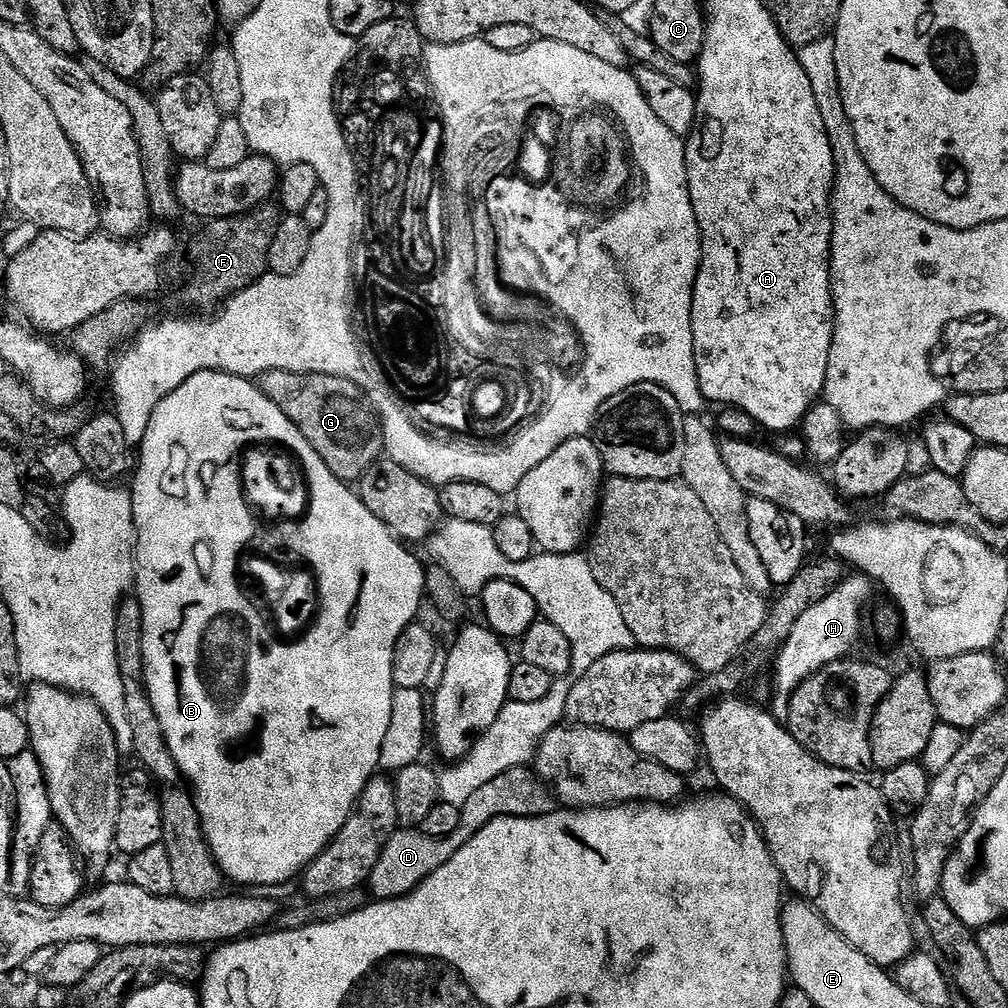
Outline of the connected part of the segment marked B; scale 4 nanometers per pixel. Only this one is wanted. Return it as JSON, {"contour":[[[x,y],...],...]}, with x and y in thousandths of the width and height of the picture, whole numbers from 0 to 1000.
{"contour":[[[197,369],[177,387],[170,389],[153,407],[151,414],[147,416],[145,431],[141,438],[137,441],[139,448],[139,461],[134,461],[133,468],[136,468],[135,477],[129,480],[131,489],[131,505],[133,506],[133,518],[135,519],[135,578],[133,580],[133,591],[139,601],[139,632],[141,633],[141,653],[143,654],[143,680],[147,683],[147,691],[153,700],[153,708],[161,720],[161,728],[165,732],[165,740],[173,752],[173,756],[179,762],[179,769],[185,775],[188,783],[188,789],[194,797],[194,804],[198,809],[198,818],[202,820],[202,832],[210,840],[212,851],[216,855],[219,866],[226,869],[234,877],[251,877],[251,882],[262,883],[265,877],[282,877],[285,873],[290,873],[299,868],[306,860],[312,850],[317,848],[317,844],[324,839],[339,823],[339,819],[345,814],[345,809],[353,801],[355,792],[369,771],[374,769],[377,762],[377,745],[379,735],[383,732],[383,723],[387,721],[387,700],[389,699],[389,688],[391,680],[389,678],[389,662],[391,661],[391,641],[399,629],[414,614],[417,607],[417,598],[420,600],[423,595],[421,586],[422,561],[417,561],[417,556],[409,548],[404,548],[402,541],[394,536],[393,531],[385,525],[378,516],[371,514],[367,506],[357,497],[356,491],[349,488],[344,479],[336,476],[319,458],[315,446],[300,435],[300,427],[264,395],[264,391],[249,376],[240,373],[229,373],[227,369]]]}

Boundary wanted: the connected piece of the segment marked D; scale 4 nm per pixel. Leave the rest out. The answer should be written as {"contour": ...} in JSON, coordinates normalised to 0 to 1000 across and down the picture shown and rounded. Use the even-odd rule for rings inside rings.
{"contour":[[[523,761],[502,764],[502,768],[494,768],[482,780],[470,784],[466,792],[456,802],[456,814],[454,823],[442,831],[427,831],[416,823],[394,823],[383,835],[371,863],[365,869],[364,880],[368,888],[374,894],[394,893],[400,889],[406,889],[412,881],[419,876],[435,859],[442,859],[474,823],[478,823],[488,813],[499,810],[513,810],[514,812],[526,812],[527,810],[542,810],[549,805],[550,794],[546,789],[546,783],[531,765]]]}

